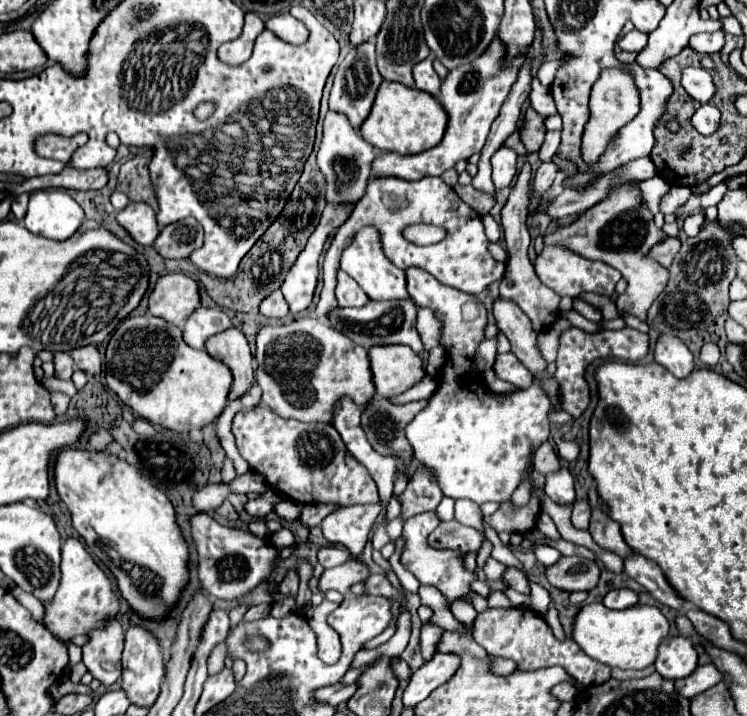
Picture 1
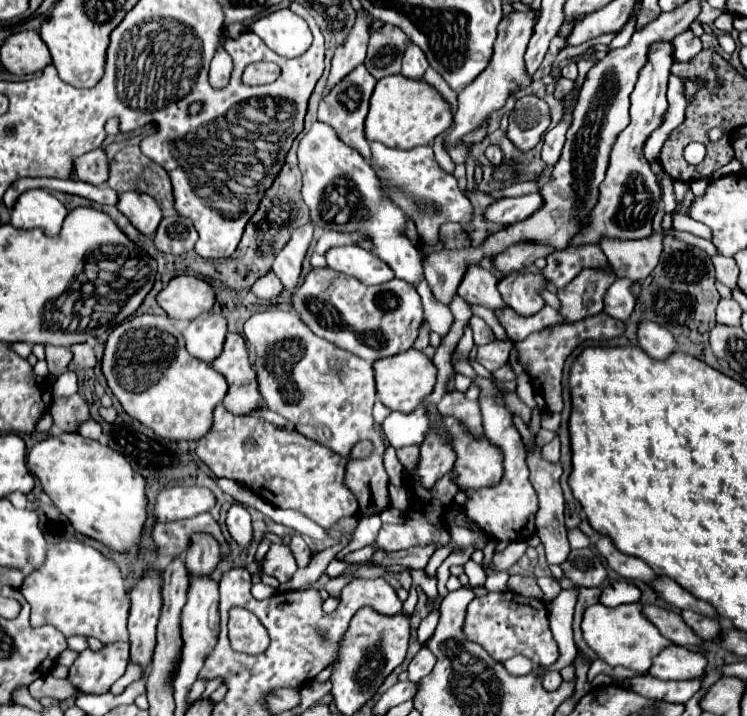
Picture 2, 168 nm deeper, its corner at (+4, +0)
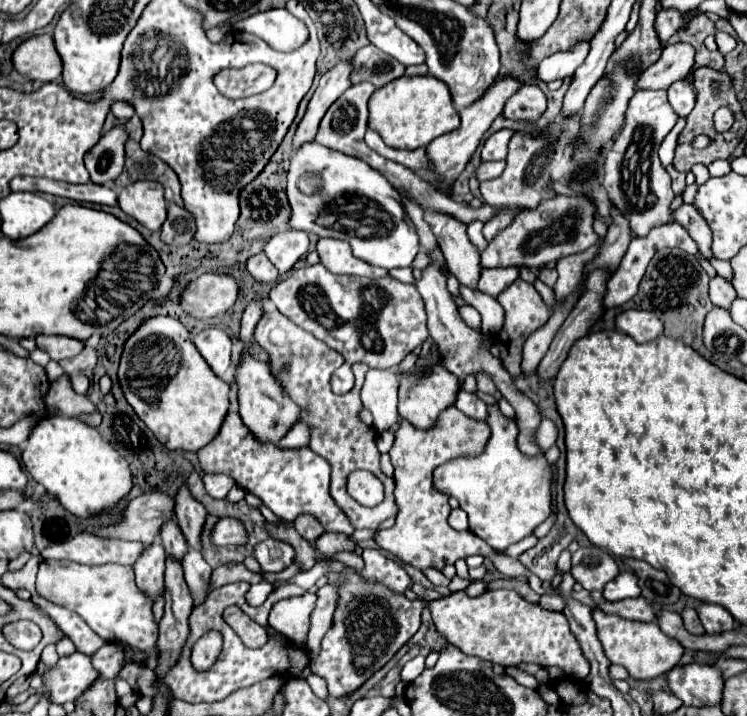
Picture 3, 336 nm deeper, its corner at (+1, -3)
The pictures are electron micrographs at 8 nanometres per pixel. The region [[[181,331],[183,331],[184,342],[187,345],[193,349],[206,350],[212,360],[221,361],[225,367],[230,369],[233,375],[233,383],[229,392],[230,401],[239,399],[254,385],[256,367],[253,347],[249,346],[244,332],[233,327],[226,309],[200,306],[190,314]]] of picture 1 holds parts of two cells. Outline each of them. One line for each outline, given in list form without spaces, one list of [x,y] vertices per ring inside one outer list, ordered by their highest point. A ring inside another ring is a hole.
[[[200,306],[190,314],[181,331],[187,345],[193,349],[206,350],[209,337],[216,336],[231,326],[233,324],[226,309]]]
[[[231,326],[226,331],[209,337],[205,347],[212,360],[221,361],[232,372],[230,401],[239,399],[250,390],[255,382],[256,367],[253,347],[249,346],[244,332]]]

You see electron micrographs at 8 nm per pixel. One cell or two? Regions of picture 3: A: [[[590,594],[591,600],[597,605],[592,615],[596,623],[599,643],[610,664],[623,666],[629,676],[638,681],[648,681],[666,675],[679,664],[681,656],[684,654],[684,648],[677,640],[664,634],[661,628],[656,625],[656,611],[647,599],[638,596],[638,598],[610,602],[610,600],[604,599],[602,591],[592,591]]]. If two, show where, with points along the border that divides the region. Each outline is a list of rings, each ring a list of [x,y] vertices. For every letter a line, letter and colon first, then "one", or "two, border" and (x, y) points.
A: two, border (596, 610), (601, 609), (625, 619), (655, 621)

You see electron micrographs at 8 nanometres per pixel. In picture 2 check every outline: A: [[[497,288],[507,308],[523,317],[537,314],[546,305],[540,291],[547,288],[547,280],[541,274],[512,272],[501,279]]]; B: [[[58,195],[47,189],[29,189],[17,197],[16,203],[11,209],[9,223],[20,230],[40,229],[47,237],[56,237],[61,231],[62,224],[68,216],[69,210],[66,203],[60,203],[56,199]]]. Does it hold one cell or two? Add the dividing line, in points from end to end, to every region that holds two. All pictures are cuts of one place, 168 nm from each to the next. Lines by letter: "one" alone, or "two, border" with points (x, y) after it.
A: one
B: one

